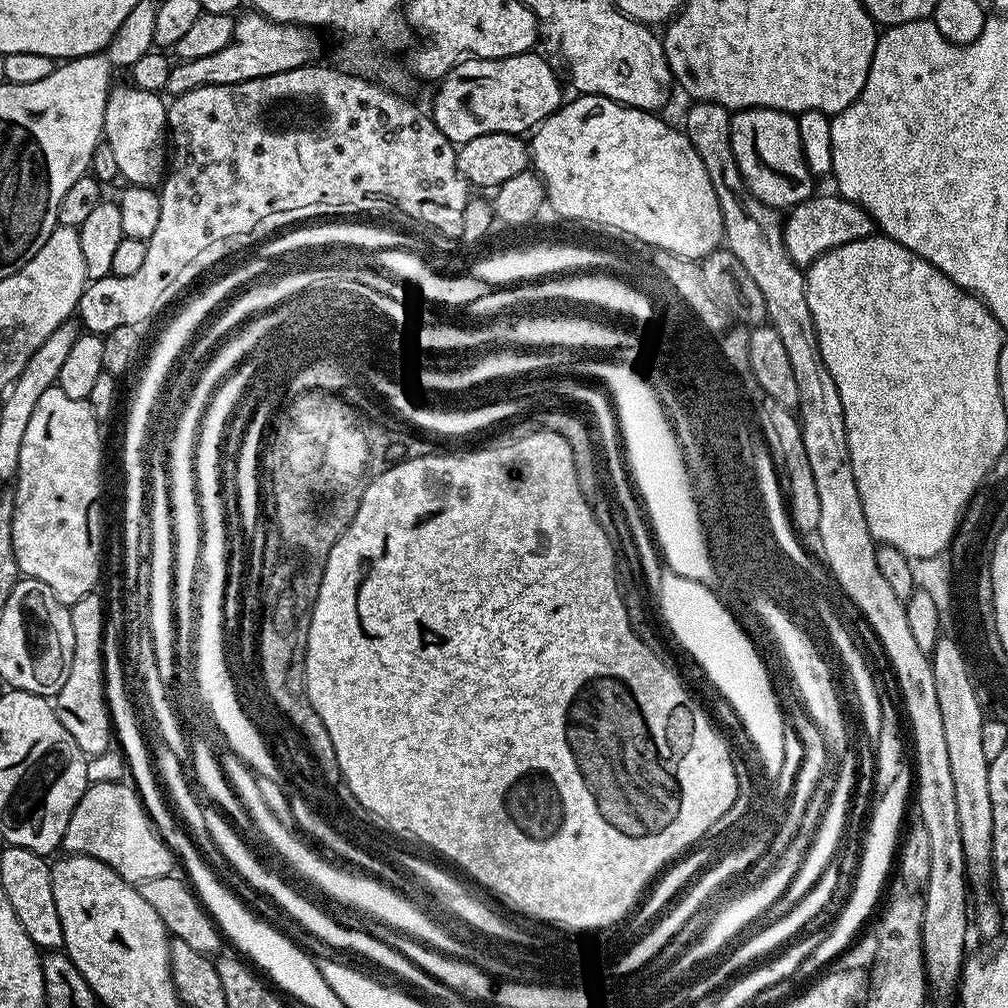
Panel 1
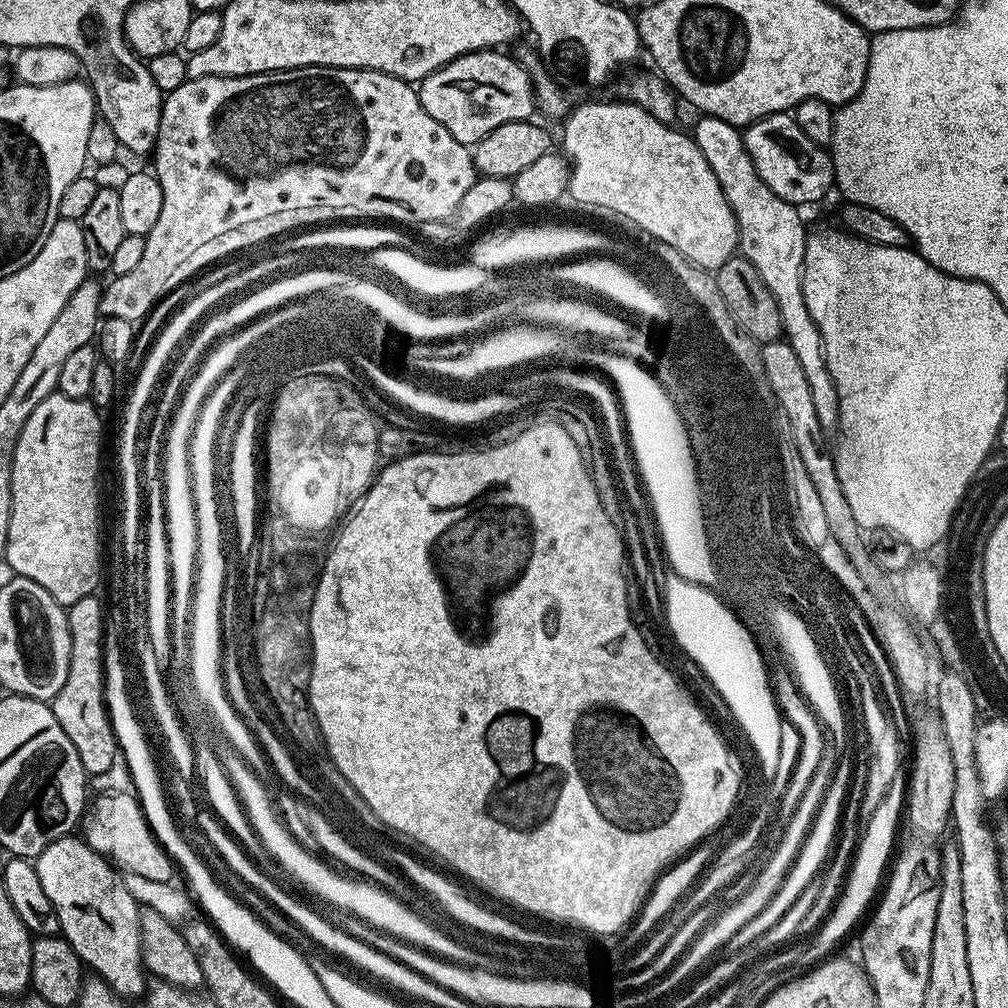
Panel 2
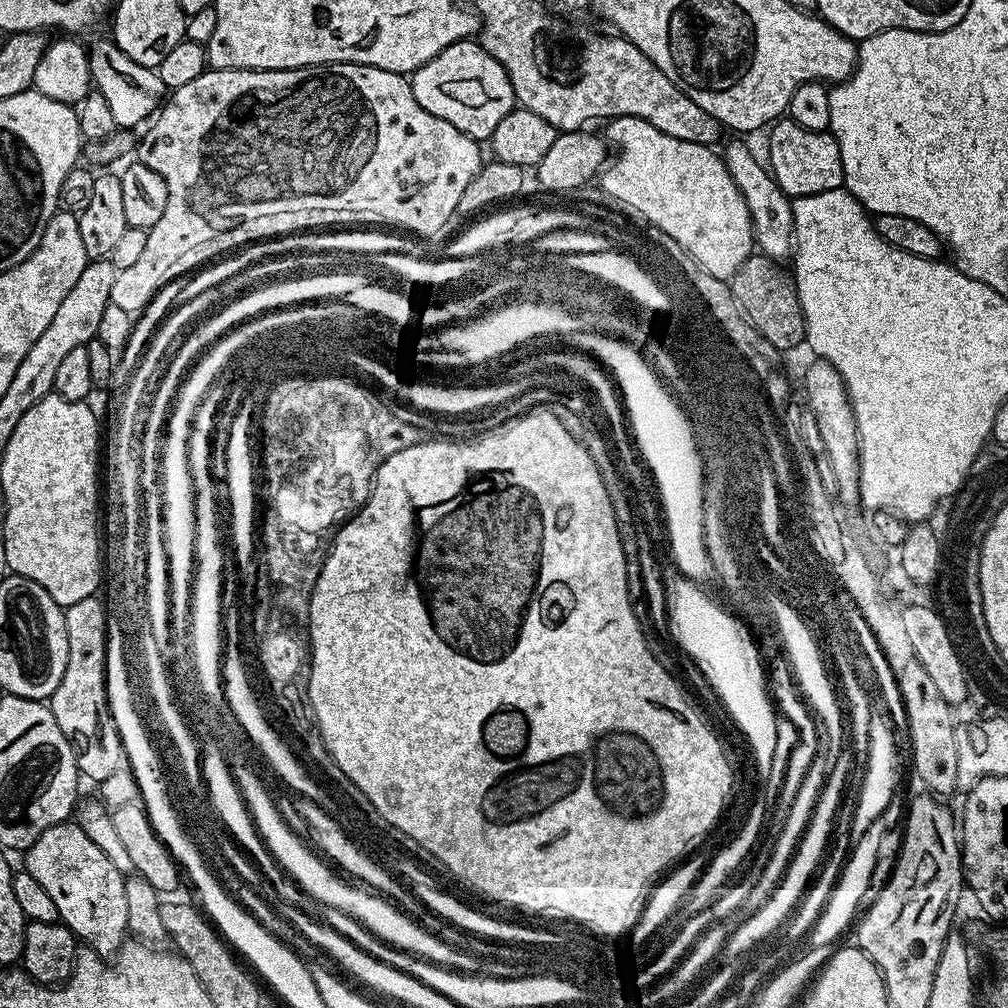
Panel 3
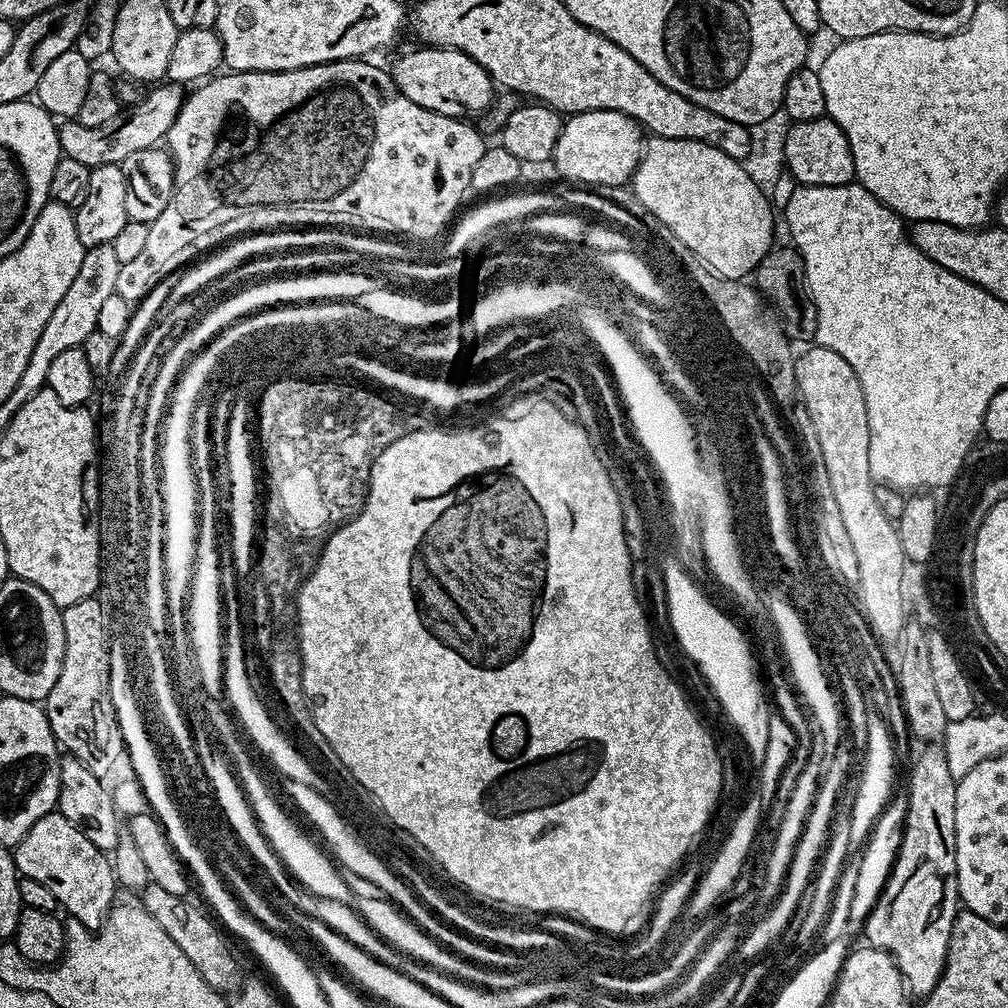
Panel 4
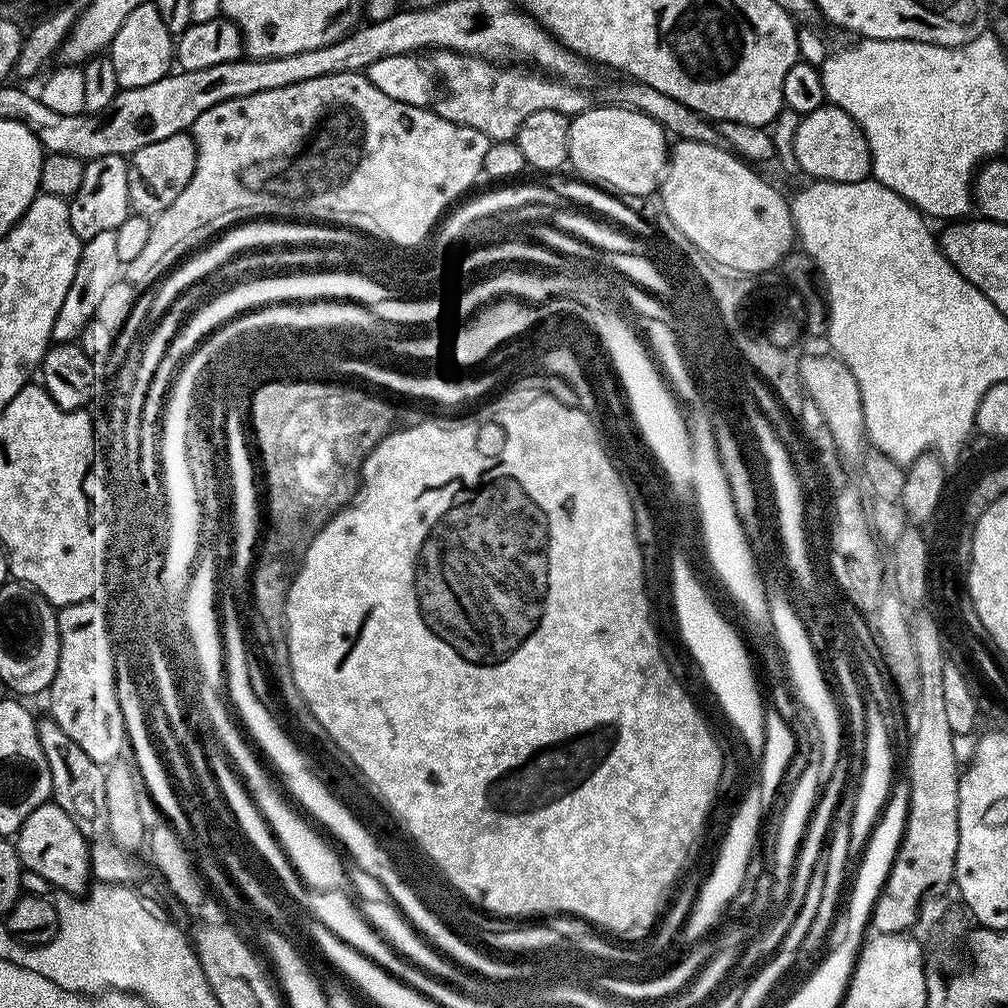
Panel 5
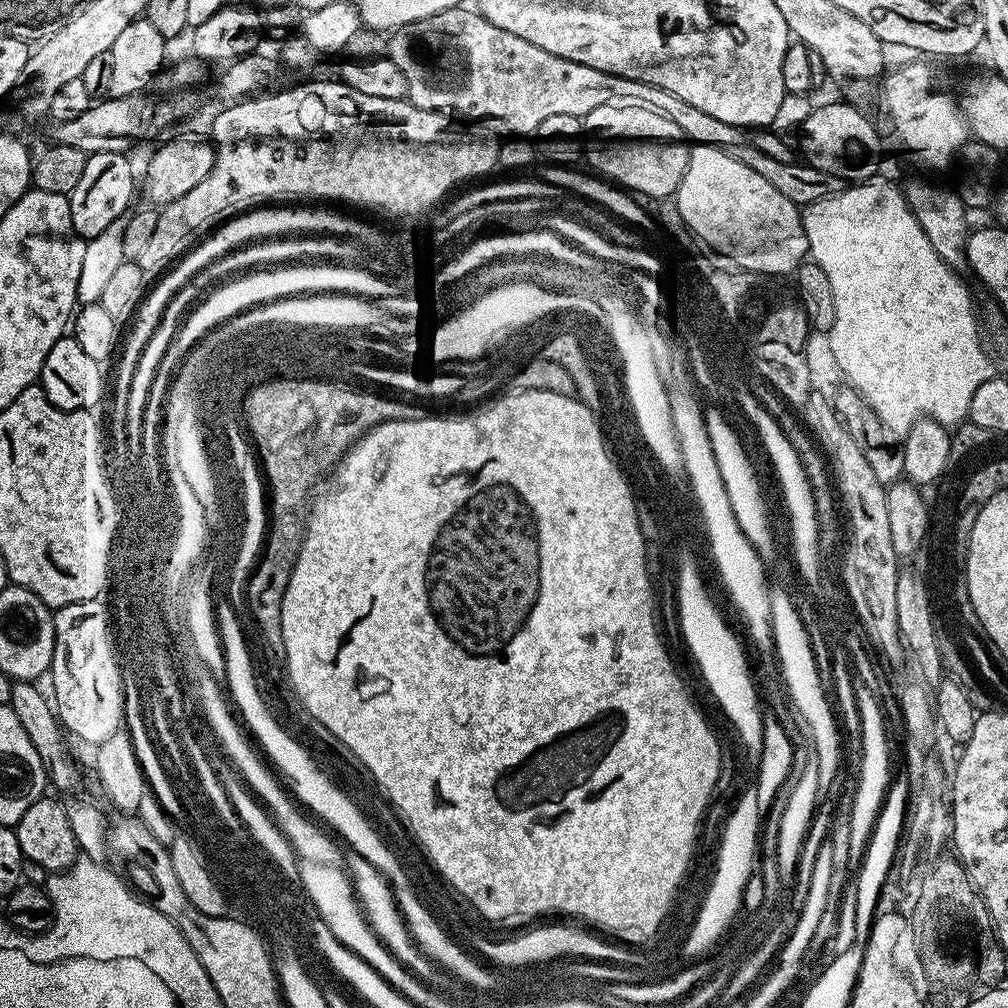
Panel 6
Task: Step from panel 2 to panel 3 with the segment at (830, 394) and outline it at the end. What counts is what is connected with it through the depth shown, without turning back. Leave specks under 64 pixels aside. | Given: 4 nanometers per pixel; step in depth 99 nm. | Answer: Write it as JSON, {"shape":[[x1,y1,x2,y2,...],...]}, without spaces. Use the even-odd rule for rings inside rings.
{"shape":[[732,138,728,145,723,145,722,159,730,178,734,178,734,186,742,194,746,206,750,210,752,218,752,234,754,244,763,255,777,262,784,262,793,255,794,233,792,223,794,214,792,213,792,200,778,186,778,182,772,177,771,171,765,165,753,159,744,145,743,139]]}

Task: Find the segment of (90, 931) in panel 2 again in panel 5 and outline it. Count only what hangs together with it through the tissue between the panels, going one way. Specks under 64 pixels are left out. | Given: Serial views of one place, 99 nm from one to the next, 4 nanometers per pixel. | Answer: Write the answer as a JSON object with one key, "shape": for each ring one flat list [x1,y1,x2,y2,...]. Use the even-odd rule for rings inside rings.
{"shape":[[54,802,38,806,38,810,34,810,34,814,26,818,26,822,22,822,14,837,14,847,21,865,46,878,46,882,50,882,53,889,73,894,88,891,93,879,90,844,78,830,78,826,70,822,70,814,66,814,62,806]]}

